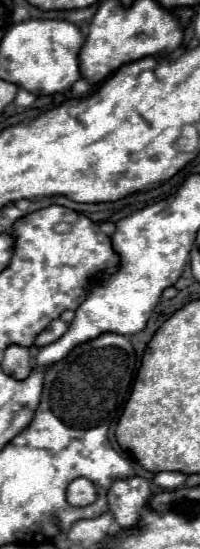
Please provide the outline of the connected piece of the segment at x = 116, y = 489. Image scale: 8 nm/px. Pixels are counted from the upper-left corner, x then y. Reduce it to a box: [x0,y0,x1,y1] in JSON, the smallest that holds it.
[107,477,151,525]

